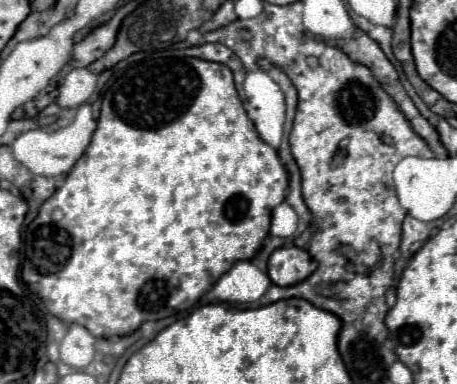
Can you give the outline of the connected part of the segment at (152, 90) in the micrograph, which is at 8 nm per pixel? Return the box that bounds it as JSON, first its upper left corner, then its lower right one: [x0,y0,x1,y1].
[24,57,288,337]

